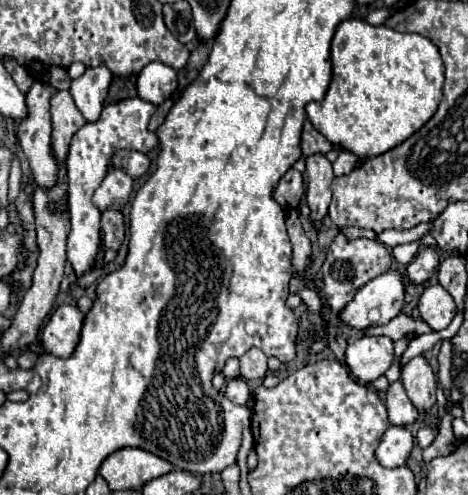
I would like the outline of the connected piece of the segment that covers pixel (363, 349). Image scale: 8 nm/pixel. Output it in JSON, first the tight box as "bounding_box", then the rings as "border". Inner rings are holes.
{"bounding_box":[346,337,394,383],"border":[[[360,337],[346,349],[346,365],[350,373],[370,383],[382,377],[394,359],[394,343],[390,337]]]}

